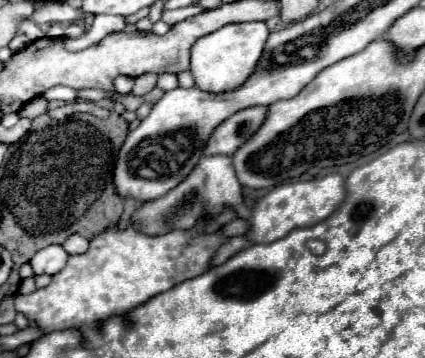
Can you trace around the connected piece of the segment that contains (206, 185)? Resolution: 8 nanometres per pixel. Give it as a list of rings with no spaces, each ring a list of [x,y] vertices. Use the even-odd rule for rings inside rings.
[[[222,154],[204,156],[204,160],[200,160],[200,164],[192,170],[192,174],[180,186],[176,186],[166,196],[160,196],[156,200],[142,204],[134,212],[132,218],[140,232],[154,236],[154,234],[170,232],[174,228],[192,228],[200,216],[216,216],[228,204],[232,204],[236,208],[240,218],[244,218],[244,220],[250,218],[252,208],[246,206],[242,200],[242,186],[236,178],[236,172],[232,166],[232,156],[222,156]]]

